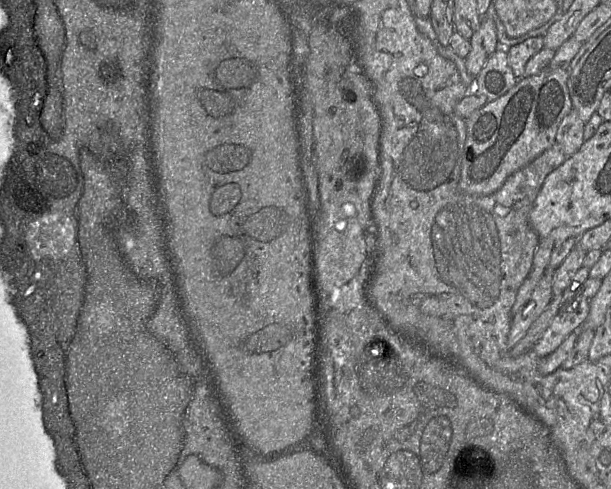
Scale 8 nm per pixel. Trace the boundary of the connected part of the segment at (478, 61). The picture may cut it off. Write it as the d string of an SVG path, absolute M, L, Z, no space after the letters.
M482 16L480 28L469 41L471 49L465 58L465 65L469 74L476 78L488 58L500 47L493 19Z

